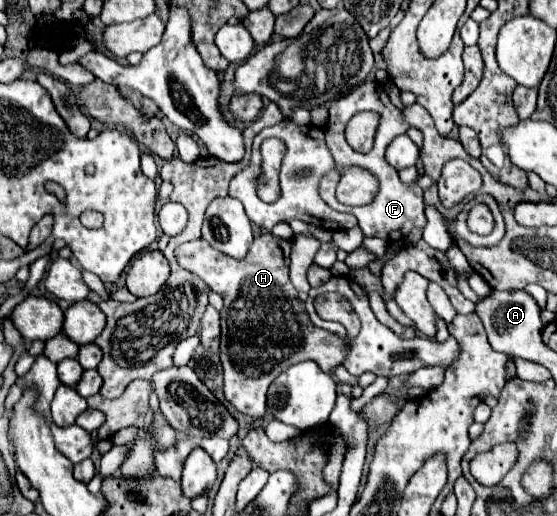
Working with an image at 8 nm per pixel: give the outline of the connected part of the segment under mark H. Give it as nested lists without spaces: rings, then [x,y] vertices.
[[[271,232],[261,234],[253,240],[247,256],[243,260],[229,258],[209,244],[205,240],[191,240],[181,244],[175,250],[177,262],[193,272],[197,278],[207,282],[207,286],[217,292],[225,306],[221,310],[221,362],[223,362],[223,372],[225,372],[225,398],[243,414],[249,414],[253,418],[261,418],[267,408],[267,388],[269,384],[289,366],[303,362],[303,360],[313,360],[321,366],[323,372],[331,374],[345,356],[349,356],[349,340],[353,338],[341,338],[337,334],[331,334],[327,330],[315,328],[309,320],[309,314],[305,312],[303,302],[297,298],[297,292],[289,280],[289,250],[291,250],[291,240],[283,240],[273,236]]]

